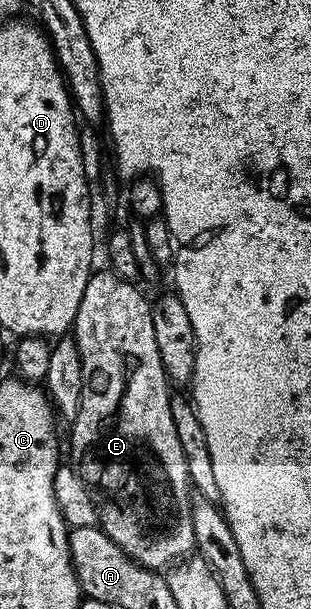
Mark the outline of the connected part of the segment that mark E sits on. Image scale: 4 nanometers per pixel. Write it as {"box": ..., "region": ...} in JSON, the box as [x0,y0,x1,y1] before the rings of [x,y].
{"box":[70,269,195,551],"region":[[[110,269],[96,270],[89,277],[85,285],[85,293],[81,297],[81,305],[77,309],[73,338],[81,359],[81,401],[77,409],[77,417],[70,424],[71,431],[71,459],[72,464],[79,463],[77,475],[79,479],[93,492],[99,494],[97,498],[98,526],[104,535],[107,535],[121,548],[130,548],[130,543],[147,543],[151,551],[179,551],[183,547],[183,539],[187,541],[195,538],[193,515],[187,512],[187,491],[192,490],[189,469],[185,465],[185,455],[181,453],[181,443],[177,441],[177,431],[173,429],[173,415],[171,413],[172,394],[167,393],[169,380],[163,372],[161,353],[157,353],[157,341],[153,337],[152,304],[135,288],[136,284],[130,279],[122,279]]]}

